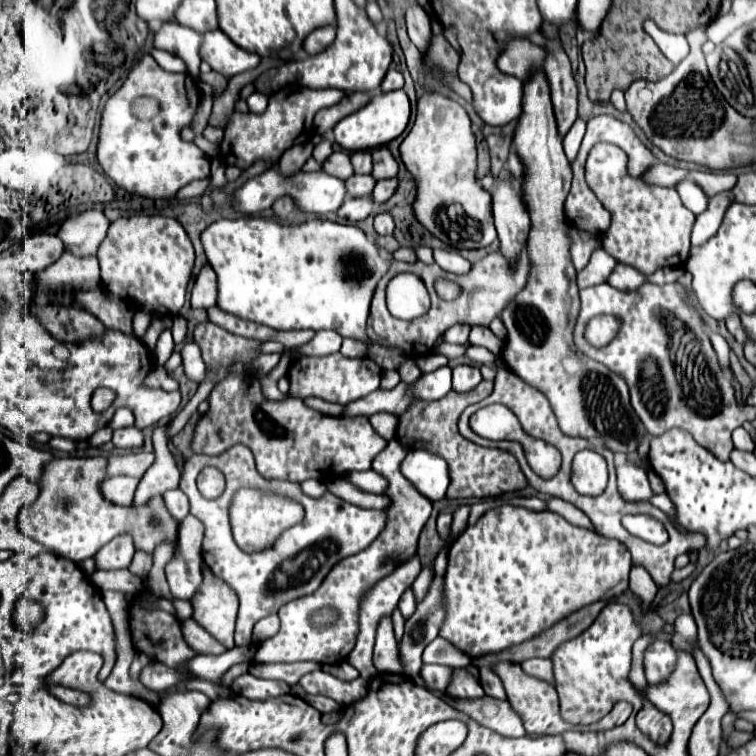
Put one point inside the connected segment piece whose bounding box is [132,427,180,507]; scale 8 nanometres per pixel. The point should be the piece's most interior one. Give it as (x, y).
(164, 475)

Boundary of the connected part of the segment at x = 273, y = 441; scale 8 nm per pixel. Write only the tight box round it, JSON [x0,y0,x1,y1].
[192,375,386,483]

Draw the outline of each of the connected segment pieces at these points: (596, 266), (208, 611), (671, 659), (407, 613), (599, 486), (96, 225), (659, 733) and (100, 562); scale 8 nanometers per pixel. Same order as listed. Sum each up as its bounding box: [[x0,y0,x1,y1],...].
[[578,249,618,289],[192,565,238,649],[646,641,676,683],[400,589,416,619],[572,451,608,496],[58,211,110,259],[636,701,672,741],[96,535,134,569]]

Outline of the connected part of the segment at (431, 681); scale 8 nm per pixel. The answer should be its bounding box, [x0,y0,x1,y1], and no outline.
[420,665,450,691]

